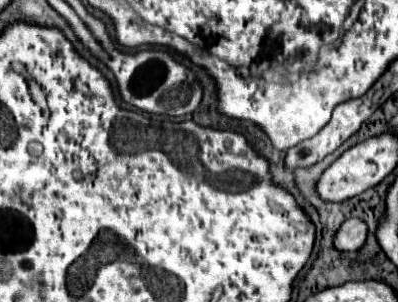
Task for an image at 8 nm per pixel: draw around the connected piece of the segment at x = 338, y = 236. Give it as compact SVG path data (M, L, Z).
M347 219L341 223L333 237L337 251L357 251L363 247L367 237L367 225L361 219Z

